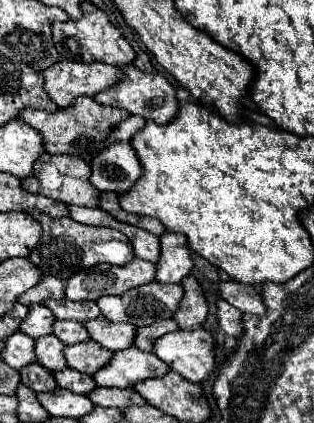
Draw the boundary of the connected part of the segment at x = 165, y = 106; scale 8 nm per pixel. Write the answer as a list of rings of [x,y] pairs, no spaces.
[[[135,65],[121,67],[121,69],[125,71],[125,79],[119,85],[115,85],[115,87],[111,87],[107,91],[101,91],[99,95],[95,95],[95,101],[103,103],[103,105],[127,109],[131,115],[141,115],[145,119],[153,119],[159,125],[167,125],[167,123],[171,123],[177,117],[177,113],[179,113],[177,91],[163,75],[139,71]]]

